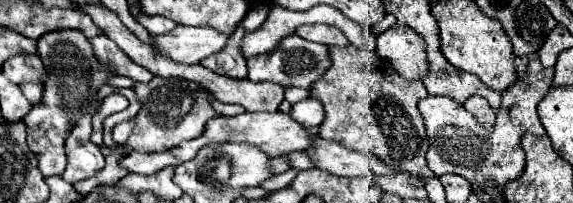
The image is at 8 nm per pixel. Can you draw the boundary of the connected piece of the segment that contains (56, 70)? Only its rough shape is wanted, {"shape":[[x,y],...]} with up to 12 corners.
{"shape":[[78,30],[38,40],[44,102],[22,122],[38,170],[66,168],[70,122],[112,74]]}

